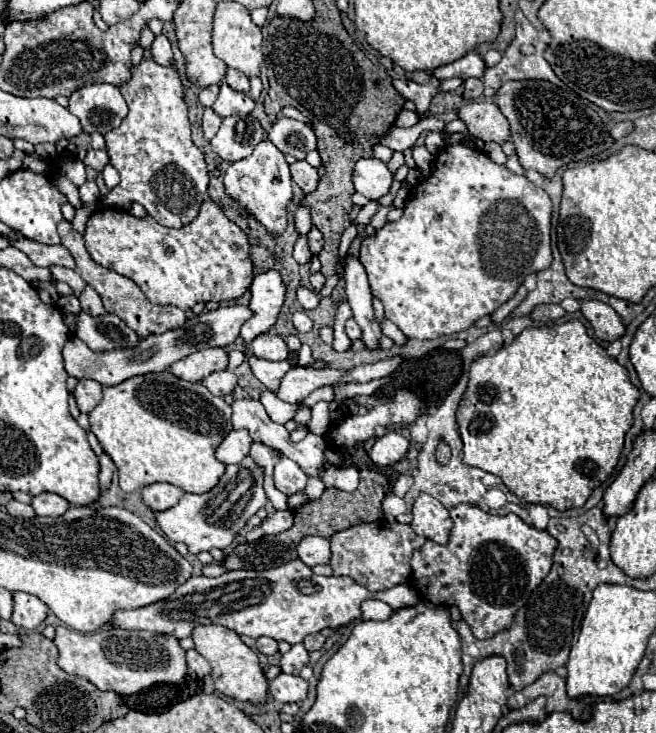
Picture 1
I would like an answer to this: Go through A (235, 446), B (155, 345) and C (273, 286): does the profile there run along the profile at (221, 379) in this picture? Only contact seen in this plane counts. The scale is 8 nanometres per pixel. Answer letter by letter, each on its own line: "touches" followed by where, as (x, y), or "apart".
A: apart
B: apart
C: apart

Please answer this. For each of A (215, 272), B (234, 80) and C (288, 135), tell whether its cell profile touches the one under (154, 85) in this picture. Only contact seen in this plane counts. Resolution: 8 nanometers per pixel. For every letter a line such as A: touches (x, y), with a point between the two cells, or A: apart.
A: touches (174, 227)
B: apart
C: apart

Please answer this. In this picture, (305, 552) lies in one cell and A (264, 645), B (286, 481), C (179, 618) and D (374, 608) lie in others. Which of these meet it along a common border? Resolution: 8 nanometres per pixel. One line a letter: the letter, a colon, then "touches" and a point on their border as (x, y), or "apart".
A: apart
B: apart
C: touches (304, 563)
D: apart

